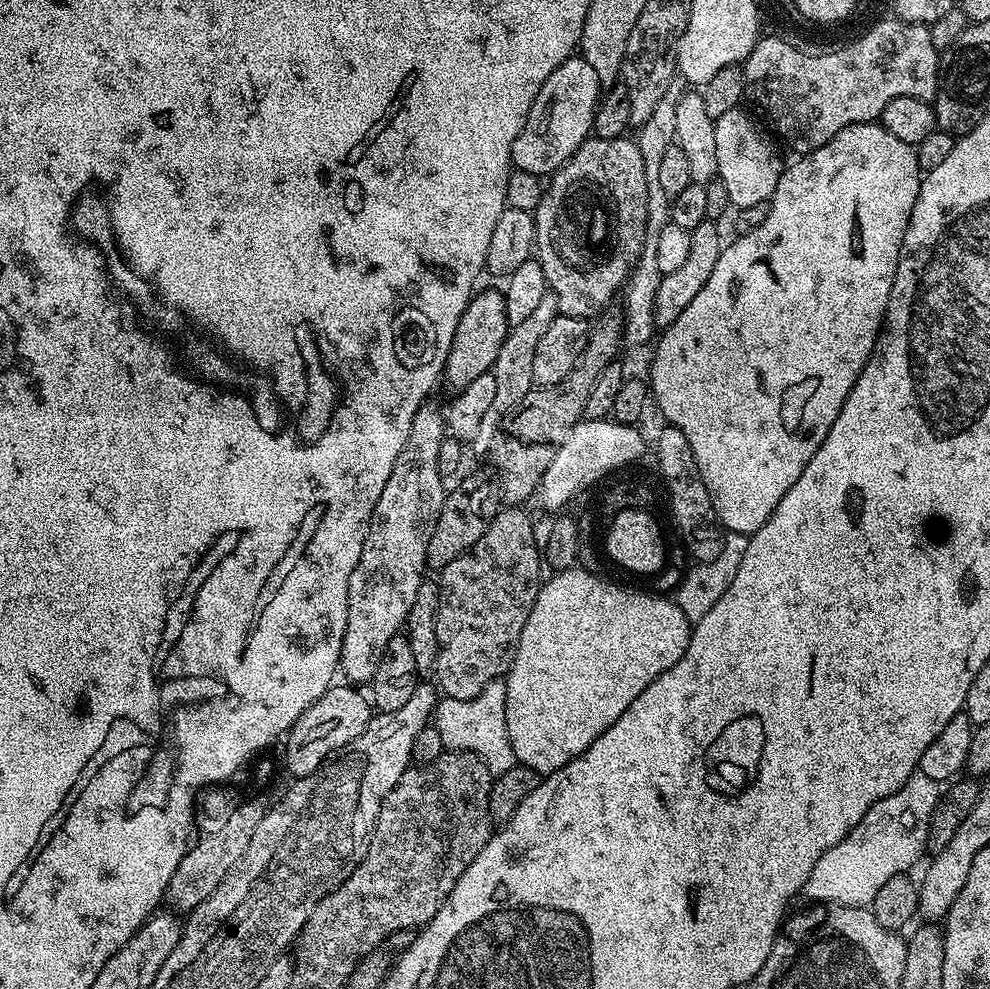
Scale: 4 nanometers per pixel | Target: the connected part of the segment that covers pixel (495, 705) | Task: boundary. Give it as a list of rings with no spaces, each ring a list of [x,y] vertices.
[[[503,679],[490,682],[474,698],[441,699],[434,713],[434,727],[445,749],[472,752],[482,758],[493,778],[506,774],[506,770],[517,764],[514,746],[510,746],[510,734],[506,730],[506,686]]]

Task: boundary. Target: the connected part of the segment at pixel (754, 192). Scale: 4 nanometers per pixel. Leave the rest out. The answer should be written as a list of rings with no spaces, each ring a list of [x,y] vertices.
[[[743,107],[726,110],[726,114],[718,117],[714,139],[718,146],[718,170],[716,175],[726,186],[726,194],[730,194],[730,205],[739,210],[746,206],[758,206],[763,200],[771,201],[774,190],[784,173],[785,161],[780,161],[776,148],[772,145],[773,137],[763,132],[756,125],[756,120]]]

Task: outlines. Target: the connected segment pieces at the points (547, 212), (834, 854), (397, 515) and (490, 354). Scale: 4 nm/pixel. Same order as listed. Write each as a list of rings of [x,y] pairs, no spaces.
[[[622,135],[618,138],[596,136],[585,140],[584,145],[552,173],[544,189],[544,197],[535,210],[534,256],[540,261],[551,295],[556,297],[556,307],[563,315],[599,317],[611,305],[608,303],[615,298],[616,291],[618,296],[625,287],[644,248],[650,177],[645,173],[637,141],[628,139],[627,135]]]
[[[919,770],[913,772],[897,792],[882,798],[882,802],[874,802],[874,806],[866,810],[862,822],[858,822],[858,826],[854,826],[854,830],[850,830],[850,834],[846,834],[842,842],[830,846],[830,850],[826,850],[826,854],[822,854],[818,862],[814,862],[814,870],[810,870],[810,878],[806,878],[803,886],[803,895],[808,895],[809,901],[817,904],[845,904],[855,908],[871,905],[874,894],[878,894],[885,882],[890,882],[890,878],[895,876],[911,873],[911,868],[919,862],[920,855],[925,855],[930,818],[940,800],[941,791],[939,783]]]
[[[425,402],[414,414],[406,446],[402,446],[402,454],[398,454],[398,462],[394,462],[394,470],[390,470],[390,479],[382,489],[382,498],[374,506],[358,566],[350,574],[339,671],[352,686],[372,681],[390,638],[405,627],[414,594],[426,579],[426,546],[446,495],[436,461],[446,435],[444,413],[441,405],[432,403]]]
[[[499,287],[488,288],[485,292],[477,291],[454,330],[454,338],[450,342],[450,350],[444,363],[443,383],[448,383],[453,393],[458,393],[470,386],[474,378],[491,372],[498,358],[498,350],[502,350],[502,342],[508,336],[509,327],[503,291]]]

